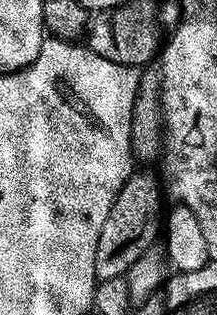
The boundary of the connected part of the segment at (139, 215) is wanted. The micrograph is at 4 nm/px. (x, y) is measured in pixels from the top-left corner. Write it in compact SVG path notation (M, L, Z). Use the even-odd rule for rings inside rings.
M135 172L120 188L112 212L108 212L108 220L104 220L104 229L100 231L100 244L96 244L96 279L123 277L132 264L157 243L154 242L157 238L159 241L160 227L164 222L164 194L159 179L155 175L154 178L150 174Z

